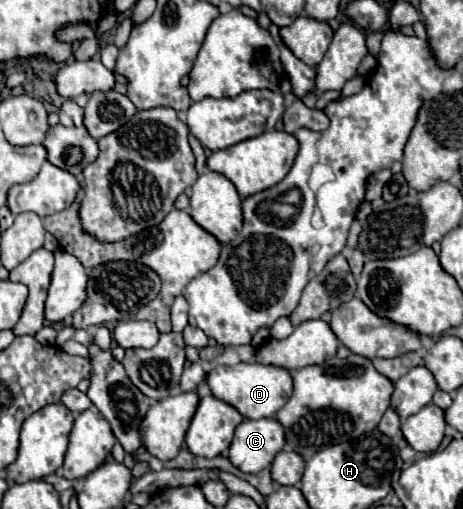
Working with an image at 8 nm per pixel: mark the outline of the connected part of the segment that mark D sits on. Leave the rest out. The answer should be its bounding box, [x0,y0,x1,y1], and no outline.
[207,362,293,420]

